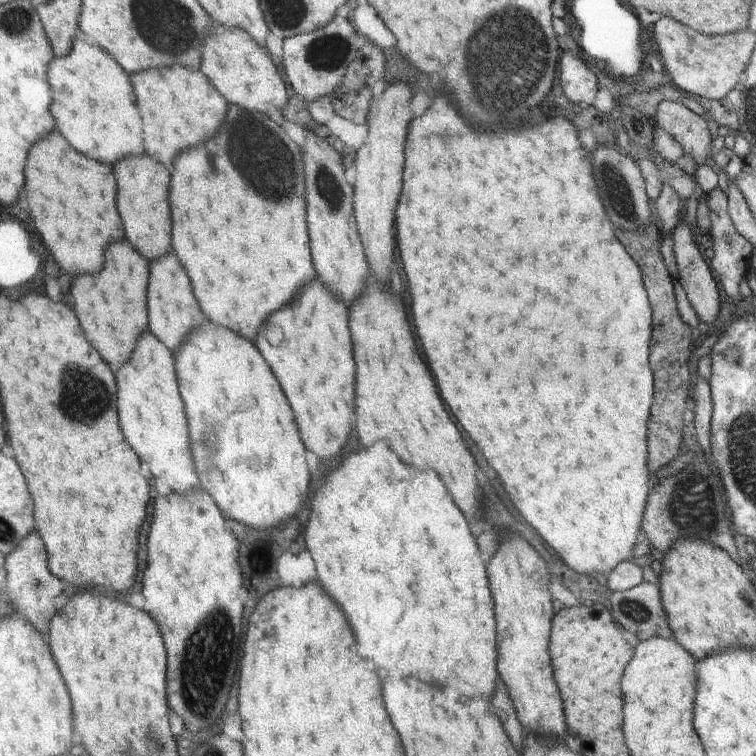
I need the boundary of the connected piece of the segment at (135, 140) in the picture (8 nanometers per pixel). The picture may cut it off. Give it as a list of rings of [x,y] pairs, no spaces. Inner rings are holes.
[[[78,32],[74,52],[54,60],[50,82],[54,84],[54,92],[58,92],[58,100],[54,102],[58,130],[70,140],[76,152],[104,164],[114,164],[124,156],[144,154],[142,122],[128,74],[106,50],[92,45]]]

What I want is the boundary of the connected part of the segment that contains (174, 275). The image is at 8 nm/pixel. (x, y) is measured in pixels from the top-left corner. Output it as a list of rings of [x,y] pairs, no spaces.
[[[170,251],[164,260],[152,262],[152,274],[149,282],[149,332],[153,333],[173,354],[180,352],[189,340],[189,336],[207,322],[201,306],[193,294],[192,282],[178,261],[175,253]]]

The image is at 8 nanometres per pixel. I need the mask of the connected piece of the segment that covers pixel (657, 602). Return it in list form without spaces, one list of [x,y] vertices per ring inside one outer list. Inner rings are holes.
[[[643,581],[626,591],[614,591],[610,596],[610,608],[613,609],[613,618],[622,624],[628,632],[636,635],[639,641],[659,637],[665,640],[673,639],[668,620],[662,605],[661,591],[658,584]]]

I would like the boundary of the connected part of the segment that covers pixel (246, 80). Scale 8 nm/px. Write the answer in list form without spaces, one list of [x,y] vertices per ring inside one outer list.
[[[214,22],[213,34],[204,42],[206,44],[202,44],[202,48],[206,48],[206,58],[204,58],[206,64],[202,64],[200,70],[229,104],[244,108],[248,112],[254,110],[264,116],[270,112],[270,108],[282,110],[282,106],[288,100],[284,82],[278,70],[274,68],[274,64],[270,62],[267,50],[260,48],[248,32]]]

